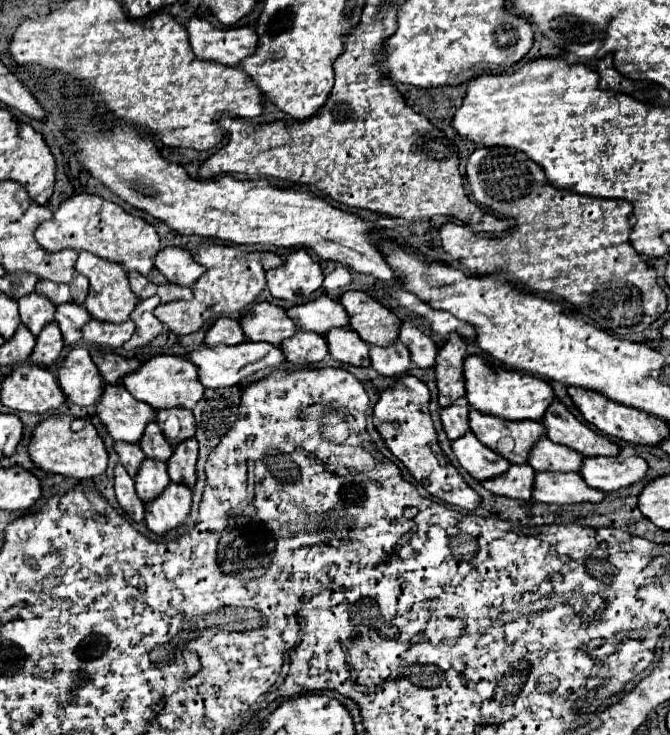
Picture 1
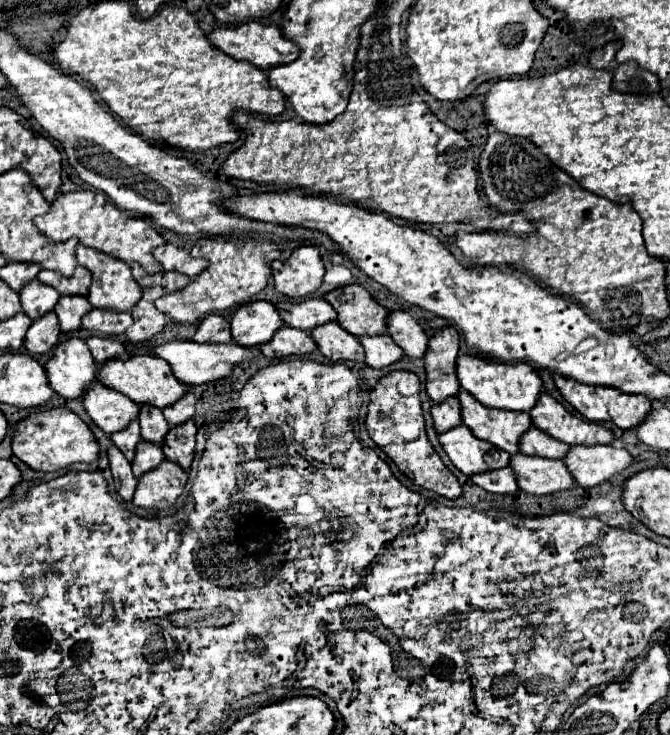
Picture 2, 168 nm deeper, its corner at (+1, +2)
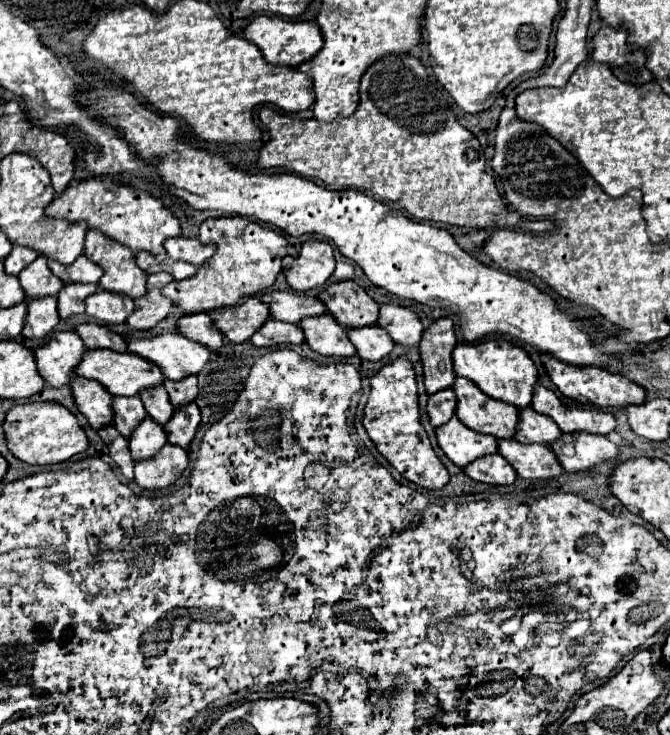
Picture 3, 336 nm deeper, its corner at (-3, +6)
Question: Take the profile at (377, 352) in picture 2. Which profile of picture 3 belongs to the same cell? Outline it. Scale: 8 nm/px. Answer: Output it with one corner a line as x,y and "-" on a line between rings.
378,324
362,326
362,328
350,328
346,330
348,338
352,340
356,352
360,358
378,362
384,356
388,356
394,348
394,342
388,334
384,334
384,328
378,328

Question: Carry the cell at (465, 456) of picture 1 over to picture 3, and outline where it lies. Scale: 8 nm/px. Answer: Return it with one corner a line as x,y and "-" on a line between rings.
452,416
446,424
436,428
438,446
444,450
444,454
460,468
468,466
480,456
496,454
496,438
488,434
480,434
464,426
456,416

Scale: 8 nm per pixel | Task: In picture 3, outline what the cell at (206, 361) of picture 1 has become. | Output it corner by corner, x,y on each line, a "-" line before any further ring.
176,332
154,338
130,338
128,352
156,364
168,380
182,380
190,374
198,374
210,360
208,348
186,340

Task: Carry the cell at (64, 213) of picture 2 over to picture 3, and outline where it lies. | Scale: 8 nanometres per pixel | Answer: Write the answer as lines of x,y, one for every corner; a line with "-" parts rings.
94,178
80,184
70,184
60,196
56,196
46,208
50,218
64,218
70,222
88,222
90,228
104,232
130,250
148,250
156,260
166,258
164,240
180,234
178,218
164,206
162,200
150,196
144,190
134,190
112,178

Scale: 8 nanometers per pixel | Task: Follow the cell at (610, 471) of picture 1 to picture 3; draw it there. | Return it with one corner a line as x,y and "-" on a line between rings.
588,432
564,434
560,440
552,440
548,446
556,454
558,464
568,472
586,470
594,464
616,458
618,452
618,448
606,436

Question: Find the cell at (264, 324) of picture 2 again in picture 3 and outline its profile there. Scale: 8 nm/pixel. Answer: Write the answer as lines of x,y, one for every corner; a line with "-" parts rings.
248,298
244,304
236,308
228,308
224,312
214,312
212,322
216,328
230,340
230,342
246,342
252,338
256,328
260,330
262,324
270,318
268,306
258,298

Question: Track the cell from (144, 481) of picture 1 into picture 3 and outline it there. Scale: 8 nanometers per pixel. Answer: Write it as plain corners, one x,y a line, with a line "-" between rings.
150,416
144,418
144,424
136,426
136,432
132,434
130,442
130,452
134,458
148,458
156,454
168,440
166,432
160,424
156,424

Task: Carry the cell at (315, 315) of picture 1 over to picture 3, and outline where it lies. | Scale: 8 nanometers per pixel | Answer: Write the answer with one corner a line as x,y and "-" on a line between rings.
272,290
268,294
262,294
260,300
268,304
270,316
280,322
298,324
302,316
318,316
326,312
326,306
318,298
306,298
304,294
296,292
280,292

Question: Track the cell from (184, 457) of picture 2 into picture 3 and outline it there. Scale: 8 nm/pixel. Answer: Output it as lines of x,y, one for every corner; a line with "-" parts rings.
196,402
184,404
184,408
176,408
174,416
164,424
164,432
168,436
168,442
188,448
194,434
196,434
198,424
200,424
200,410
198,410

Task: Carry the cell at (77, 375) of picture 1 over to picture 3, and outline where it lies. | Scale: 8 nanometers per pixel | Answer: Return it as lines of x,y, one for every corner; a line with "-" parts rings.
54,332
46,346
34,350
34,356
40,376
54,388
60,388
70,382
84,352
86,348
76,332

